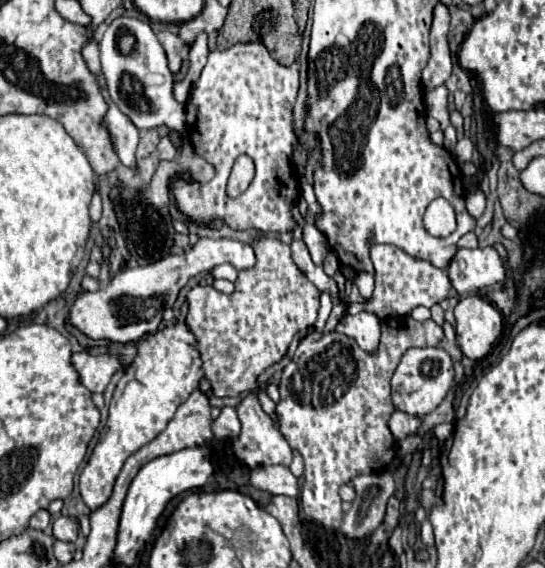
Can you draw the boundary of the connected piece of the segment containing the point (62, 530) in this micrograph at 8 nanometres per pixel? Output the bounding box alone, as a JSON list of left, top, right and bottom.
[53,516,79,542]

